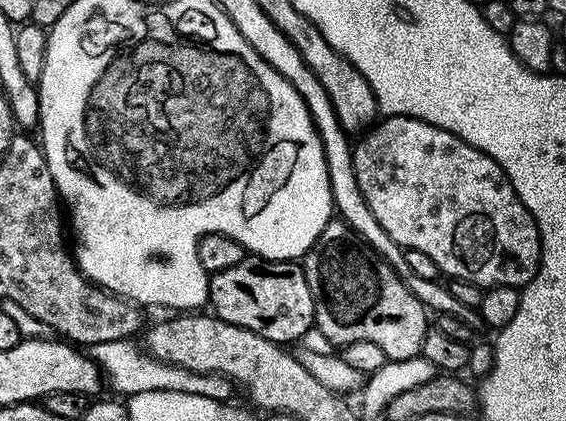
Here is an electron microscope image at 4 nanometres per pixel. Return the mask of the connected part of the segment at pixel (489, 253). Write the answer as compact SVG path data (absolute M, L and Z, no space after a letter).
M385 116L360 139L355 142L352 158L358 187L362 187L362 199L366 199L370 211L374 211L374 219L382 223L382 231L386 231L396 245L403 250L423 251L434 259L441 274L479 287L523 287L535 279L540 266L540 232L504 169L498 167L490 155L470 147L470 143L458 139L458 135L417 117Z

